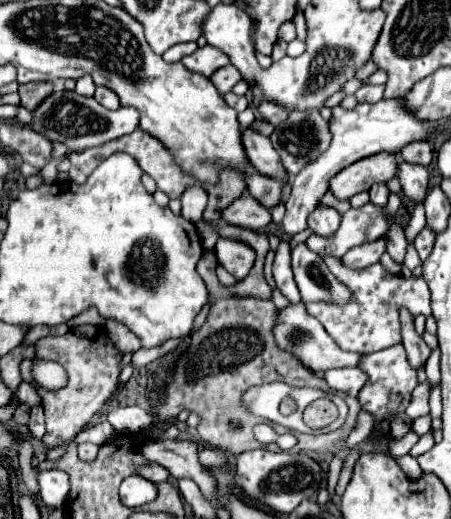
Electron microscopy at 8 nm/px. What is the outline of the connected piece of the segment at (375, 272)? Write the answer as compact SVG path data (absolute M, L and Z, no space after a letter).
M323 255L329 271L345 283L353 291L353 301L345 307L330 303L306 303L307 312L321 322L325 331L337 341L337 345L345 351L355 353L375 353L387 349L395 343L401 343L401 325L399 325L399 307L407 307L413 315L431 315L431 299L429 287L419 277L395 277L389 275L381 263L373 263L365 269L345 267L343 261L335 255Z

